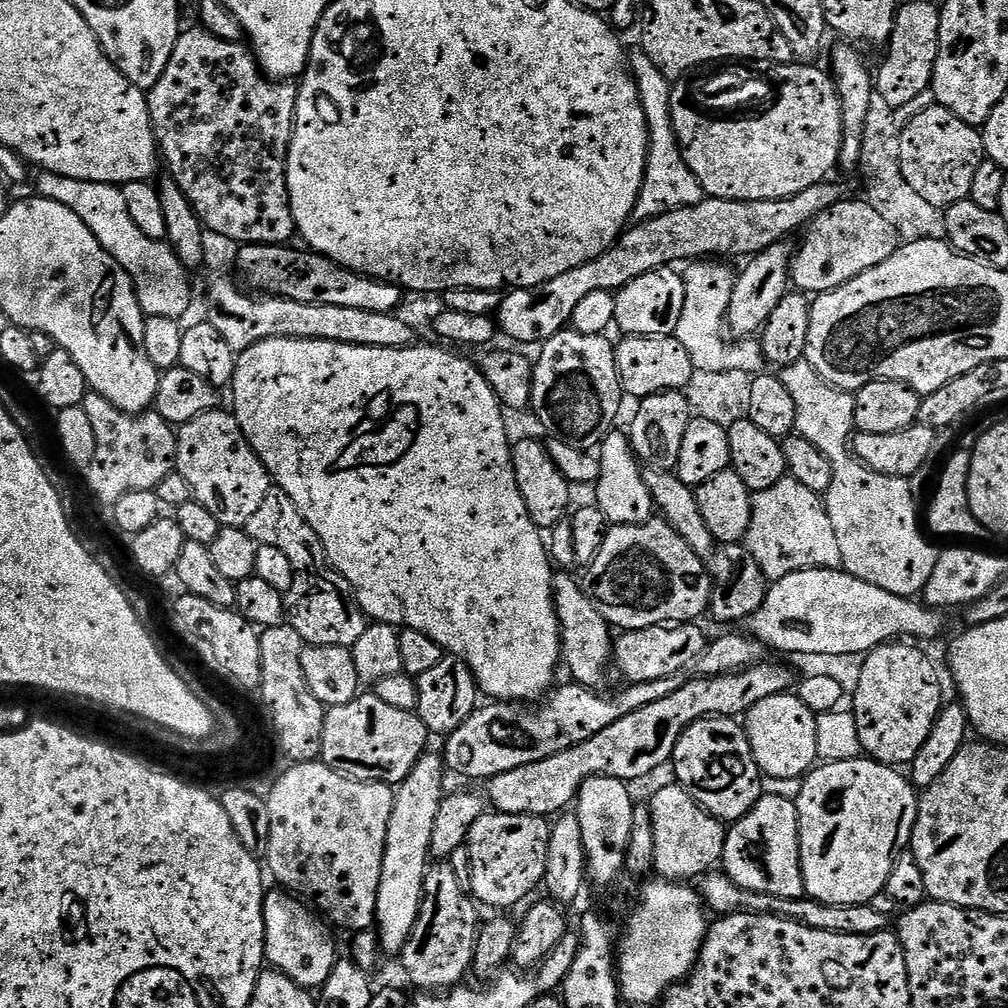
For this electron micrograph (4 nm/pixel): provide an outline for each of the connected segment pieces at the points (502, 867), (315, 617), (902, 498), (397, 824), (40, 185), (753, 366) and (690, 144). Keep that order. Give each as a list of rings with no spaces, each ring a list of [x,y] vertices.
[[[492,810],[478,818],[474,826],[470,826],[466,841],[470,854],[471,895],[488,908],[523,905],[529,899],[527,896],[543,885],[551,833],[549,821],[543,816],[506,814]]]
[[[274,486],[266,494],[266,498],[262,498],[258,511],[250,518],[250,522],[244,524],[243,529],[250,534],[250,538],[254,538],[256,544],[278,546],[278,550],[282,550],[282,554],[286,554],[286,558],[290,558],[290,566],[294,566],[296,573],[294,574],[294,586],[290,586],[290,590],[286,593],[286,622],[290,626],[294,626],[294,630],[298,630],[298,634],[302,634],[305,645],[351,648],[354,642],[358,642],[358,638],[362,638],[362,634],[370,623],[368,617],[360,609],[350,582],[346,582],[346,578],[342,578],[342,574],[338,574],[336,569],[329,564],[328,555],[318,534],[314,534],[310,522],[306,522],[306,518],[302,518],[298,506],[294,506],[294,502],[290,498],[290,494],[286,494],[286,490]]]
[[[807,359],[799,360],[798,363],[783,369],[779,377],[786,386],[786,390],[790,390],[791,396],[794,397],[796,432],[802,438],[806,438],[806,442],[814,442],[814,446],[818,446],[818,450],[826,454],[832,467],[832,481],[823,501],[830,514],[834,534],[838,538],[843,571],[863,582],[881,587],[882,590],[888,590],[890,594],[909,598],[919,597],[926,584],[930,582],[930,574],[934,574],[938,552],[924,541],[925,533],[922,531],[921,521],[920,524],[916,521],[916,500],[912,497],[911,486],[908,485],[911,483],[902,476],[887,476],[870,470],[865,464],[861,464],[850,451],[856,428],[854,418],[856,398],[853,393],[828,384],[818,374],[818,370],[814,370],[814,366],[808,364]]]
[[[425,751],[414,770],[395,789],[394,810],[390,810],[390,830],[386,830],[386,850],[382,858],[382,882],[378,882],[378,902],[376,903],[376,924],[380,947],[385,953],[399,954],[404,950],[404,943],[410,938],[410,930],[414,930],[414,922],[422,906],[422,890],[424,879],[430,867],[432,847],[430,837],[434,834],[434,822],[438,819],[438,806],[446,795],[444,789],[446,765],[443,755]]]
[[[41,171],[36,180],[35,195],[62,202],[98,238],[98,242],[120,263],[136,287],[136,297],[145,317],[161,316],[180,320],[192,308],[192,284],[188,281],[189,269],[176,256],[171,244],[164,240],[151,240],[134,226],[134,218],[126,211],[126,198],[123,187],[115,184],[82,182],[78,178],[66,178],[53,172]]]
[[[692,262],[683,269],[686,302],[682,306],[682,318],[678,318],[675,336],[682,346],[686,346],[686,354],[690,354],[693,369],[722,374],[723,371],[746,371],[760,374],[765,371],[764,352],[760,349],[759,339],[740,338],[731,344],[724,337],[730,294],[734,283],[734,272],[724,262]]]
[[[721,60],[714,64],[701,64],[691,72],[681,75],[672,84],[670,94],[670,118],[674,126],[676,140],[680,144],[680,153],[690,166],[694,178],[702,186],[705,197],[714,200],[777,200],[790,198],[810,190],[810,186],[823,184],[829,179],[832,171],[837,171],[840,161],[840,151],[844,141],[844,127],[842,126],[842,106],[840,95],[836,89],[835,79],[827,71],[812,68],[808,62],[793,62],[790,64],[771,64],[765,60]]]

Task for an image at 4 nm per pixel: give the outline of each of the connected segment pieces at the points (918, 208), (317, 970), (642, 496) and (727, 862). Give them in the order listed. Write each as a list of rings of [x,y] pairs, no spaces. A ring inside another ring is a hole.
[[[872,95],[870,98],[870,110],[866,113],[866,130],[862,138],[862,154],[860,155],[860,164],[862,165],[862,169],[864,168],[865,174],[868,175],[868,193],[866,193],[866,199],[870,206],[874,206],[874,210],[878,210],[878,214],[882,214],[882,218],[886,218],[886,222],[890,222],[890,226],[894,226],[897,237],[901,241],[944,240],[943,211],[930,206],[930,202],[926,202],[926,198],[921,198],[910,186],[910,182],[906,182],[906,178],[902,178],[900,134],[898,123],[896,124],[896,116],[897,113],[890,106],[886,106],[886,102],[881,96]]]
[[[284,890],[269,891],[264,898],[264,954],[273,969],[286,974],[299,988],[318,990],[330,978],[338,959],[329,925],[305,901]]]
[[[620,430],[608,433],[607,438],[600,443],[598,449],[600,461],[600,477],[597,478],[594,491],[596,491],[595,507],[599,508],[609,525],[618,524],[645,524],[653,519],[654,505],[652,495],[644,485],[644,472],[639,460],[636,459],[636,451],[632,448],[632,441]]]
[[[761,796],[750,811],[727,829],[724,838],[722,871],[740,888],[783,900],[799,900],[805,895],[800,869],[800,819],[794,800],[777,796]]]

